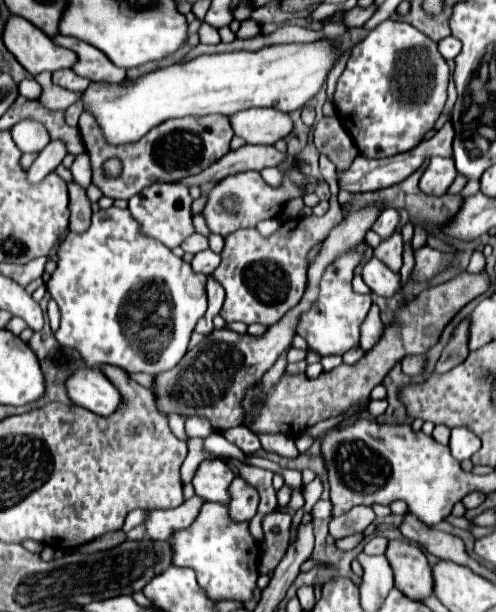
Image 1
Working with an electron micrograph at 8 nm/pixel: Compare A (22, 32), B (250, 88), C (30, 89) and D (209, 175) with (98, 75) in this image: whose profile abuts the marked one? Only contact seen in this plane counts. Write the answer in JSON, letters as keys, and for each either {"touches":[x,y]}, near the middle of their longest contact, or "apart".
{"A":{"touches":[67,48]},"B":{"touches":[105,81]},"C":"apart","D":"apart"}

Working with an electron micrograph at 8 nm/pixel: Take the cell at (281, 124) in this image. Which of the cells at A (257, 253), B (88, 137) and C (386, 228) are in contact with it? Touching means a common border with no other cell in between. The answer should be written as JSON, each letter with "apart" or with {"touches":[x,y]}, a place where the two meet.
{"A":"apart","B":{"touches":[230,126]},"C":"apart"}

